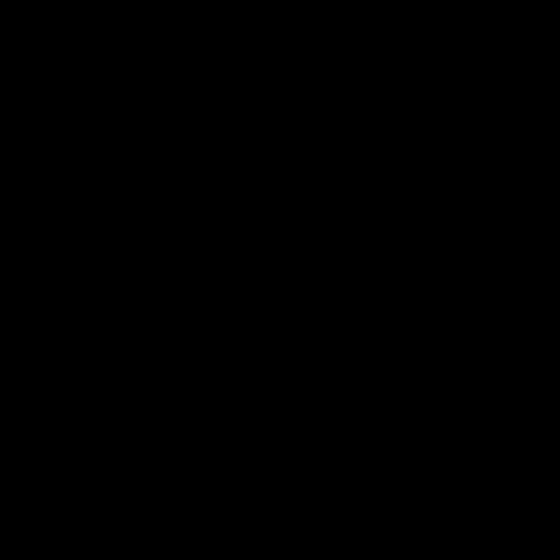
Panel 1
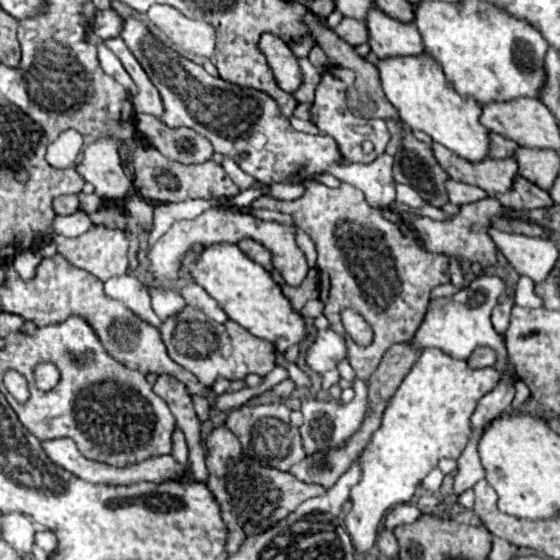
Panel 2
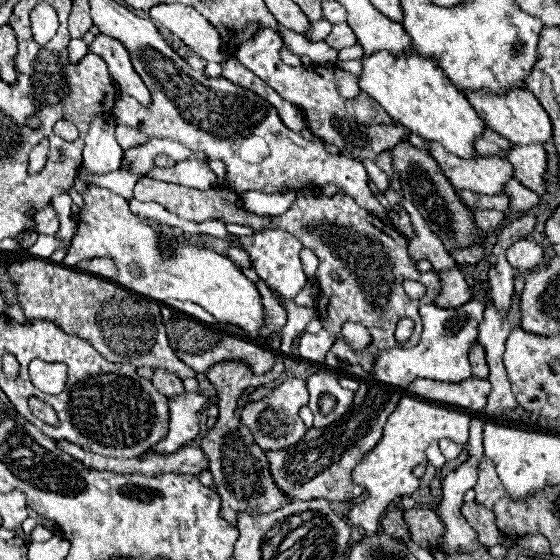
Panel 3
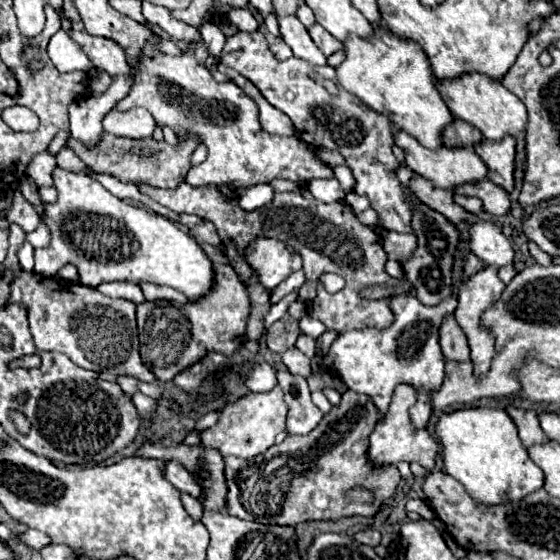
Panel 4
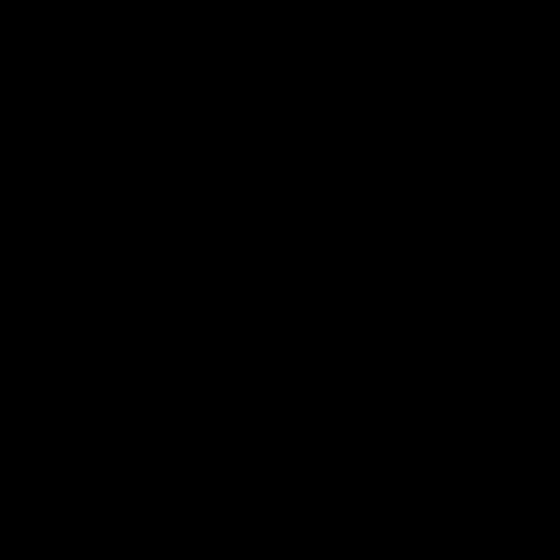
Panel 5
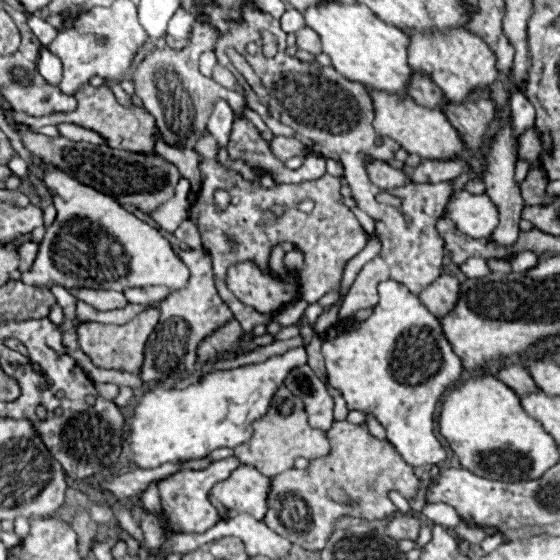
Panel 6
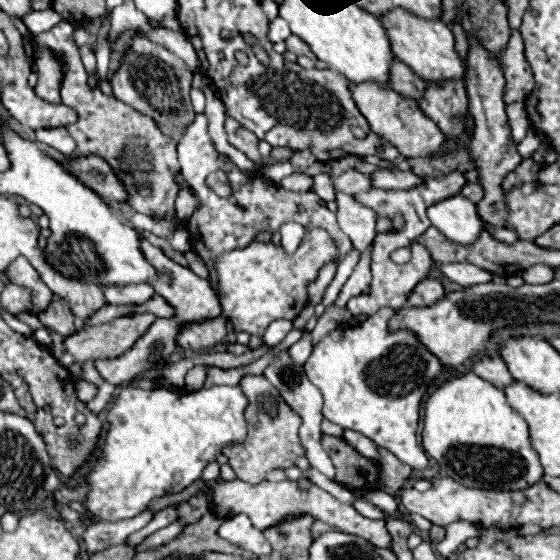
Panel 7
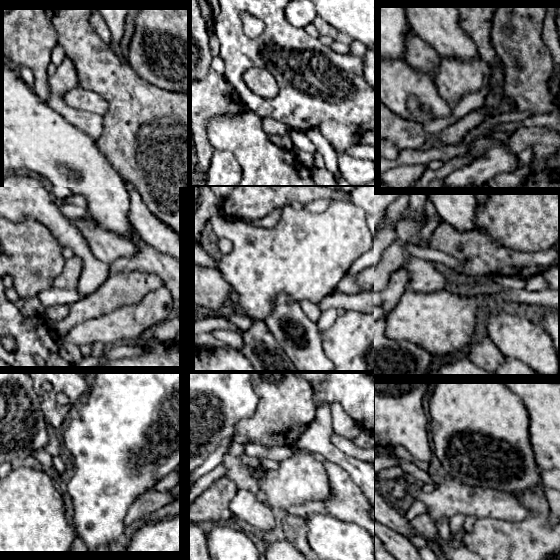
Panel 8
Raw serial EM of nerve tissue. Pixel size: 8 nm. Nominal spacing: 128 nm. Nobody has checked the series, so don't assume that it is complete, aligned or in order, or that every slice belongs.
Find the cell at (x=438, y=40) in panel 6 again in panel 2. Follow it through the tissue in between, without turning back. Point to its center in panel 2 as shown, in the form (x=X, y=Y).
(x=528, y=122)

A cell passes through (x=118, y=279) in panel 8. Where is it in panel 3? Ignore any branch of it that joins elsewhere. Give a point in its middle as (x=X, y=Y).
(x=122, y=322)

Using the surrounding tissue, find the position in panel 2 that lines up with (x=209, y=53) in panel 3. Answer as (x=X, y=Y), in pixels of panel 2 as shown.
(x=210, y=50)

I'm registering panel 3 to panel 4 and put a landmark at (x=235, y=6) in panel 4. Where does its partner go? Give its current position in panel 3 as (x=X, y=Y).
(x=249, y=4)

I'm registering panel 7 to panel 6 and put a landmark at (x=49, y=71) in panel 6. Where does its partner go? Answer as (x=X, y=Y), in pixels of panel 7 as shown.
(x=44, y=76)

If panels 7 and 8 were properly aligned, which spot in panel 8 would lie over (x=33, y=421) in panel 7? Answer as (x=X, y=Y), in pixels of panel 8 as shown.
(x=34, y=382)

